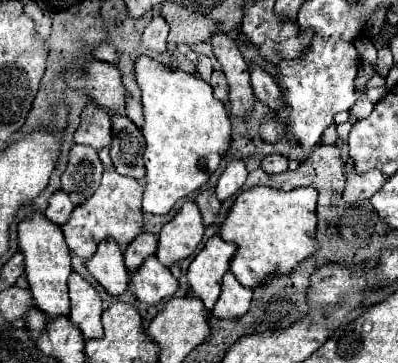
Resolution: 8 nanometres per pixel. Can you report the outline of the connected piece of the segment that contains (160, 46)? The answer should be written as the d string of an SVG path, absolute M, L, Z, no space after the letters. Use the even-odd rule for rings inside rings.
M155 16L143 32L143 44L151 50L161 52L167 46L167 34L169 34L169 24L165 22L165 18Z

